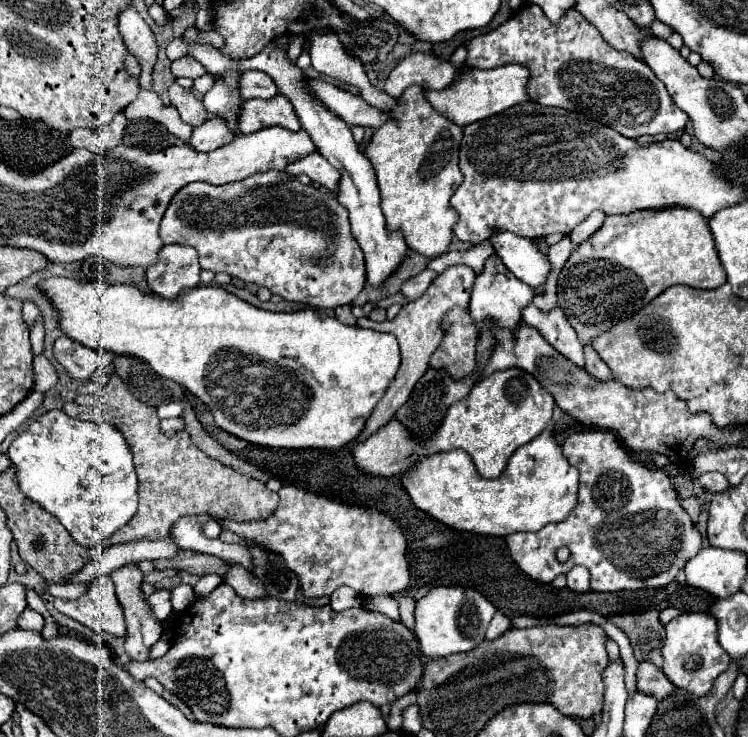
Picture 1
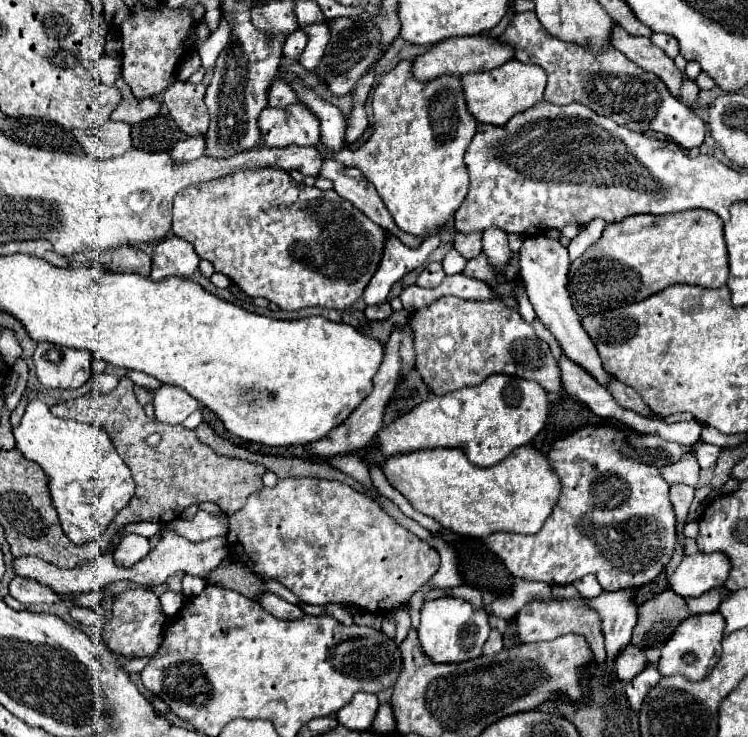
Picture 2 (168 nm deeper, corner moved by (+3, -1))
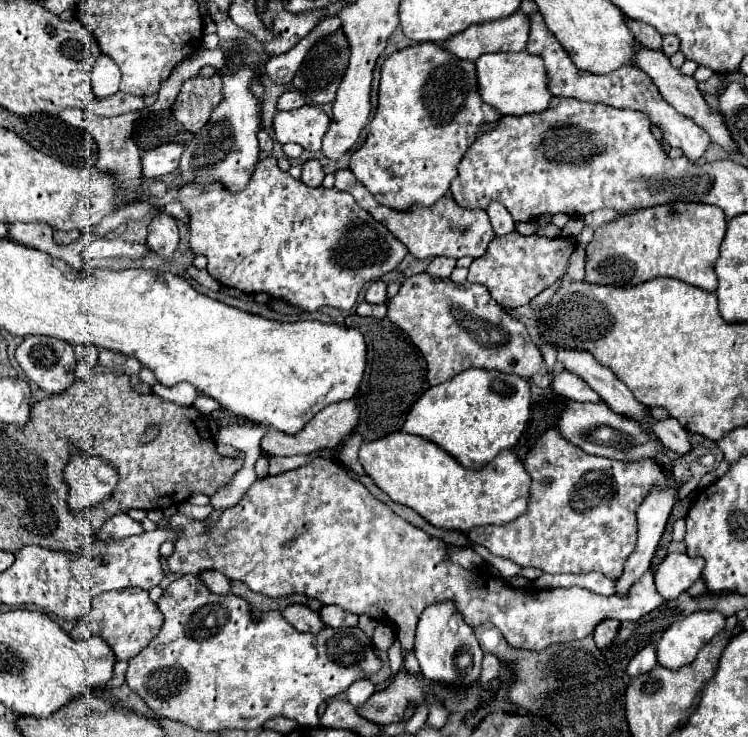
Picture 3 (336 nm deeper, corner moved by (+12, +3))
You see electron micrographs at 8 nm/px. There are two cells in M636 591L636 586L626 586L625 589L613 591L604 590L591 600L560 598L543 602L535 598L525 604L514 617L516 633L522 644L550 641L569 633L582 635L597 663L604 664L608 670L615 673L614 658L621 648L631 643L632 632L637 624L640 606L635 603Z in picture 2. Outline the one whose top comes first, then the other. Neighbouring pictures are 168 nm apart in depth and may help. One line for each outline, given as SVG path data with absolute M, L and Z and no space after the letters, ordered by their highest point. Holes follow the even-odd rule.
M626 586L625 589L604 590L594 599L586 600L588 605L600 613L608 654L604 666L614 673L614 658L621 648L631 643L632 632L637 624L640 606L635 603L636 591L636 586Z
M535 598L534 601L525 604L517 612L517 615L514 617L514 623L516 624L516 633L522 644L550 641L557 639L557 637L574 633L574 635L582 635L582 637L585 637L597 663L604 664L606 657L608 657L608 654L606 654L600 613L593 609L593 606L588 605L584 598L560 598L547 602Z

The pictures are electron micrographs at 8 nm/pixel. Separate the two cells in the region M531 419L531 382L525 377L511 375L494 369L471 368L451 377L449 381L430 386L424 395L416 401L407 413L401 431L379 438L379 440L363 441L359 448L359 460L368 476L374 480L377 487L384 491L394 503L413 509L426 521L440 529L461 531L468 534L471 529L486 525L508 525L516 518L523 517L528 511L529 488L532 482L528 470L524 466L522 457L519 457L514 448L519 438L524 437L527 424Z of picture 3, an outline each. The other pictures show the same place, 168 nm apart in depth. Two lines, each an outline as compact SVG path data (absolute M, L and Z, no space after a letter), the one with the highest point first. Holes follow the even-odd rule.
M471 368L451 377L449 381L430 386L419 401L410 408L401 431L432 441L444 452L450 453L465 469L478 470L492 462L500 451L516 448L519 438L524 437L530 419L531 382L529 379L494 369Z
M398 431L379 440L363 441L359 460L394 503L413 509L440 529L468 534L475 527L508 525L528 511L532 479L514 449L500 451L485 467L470 470L432 441Z

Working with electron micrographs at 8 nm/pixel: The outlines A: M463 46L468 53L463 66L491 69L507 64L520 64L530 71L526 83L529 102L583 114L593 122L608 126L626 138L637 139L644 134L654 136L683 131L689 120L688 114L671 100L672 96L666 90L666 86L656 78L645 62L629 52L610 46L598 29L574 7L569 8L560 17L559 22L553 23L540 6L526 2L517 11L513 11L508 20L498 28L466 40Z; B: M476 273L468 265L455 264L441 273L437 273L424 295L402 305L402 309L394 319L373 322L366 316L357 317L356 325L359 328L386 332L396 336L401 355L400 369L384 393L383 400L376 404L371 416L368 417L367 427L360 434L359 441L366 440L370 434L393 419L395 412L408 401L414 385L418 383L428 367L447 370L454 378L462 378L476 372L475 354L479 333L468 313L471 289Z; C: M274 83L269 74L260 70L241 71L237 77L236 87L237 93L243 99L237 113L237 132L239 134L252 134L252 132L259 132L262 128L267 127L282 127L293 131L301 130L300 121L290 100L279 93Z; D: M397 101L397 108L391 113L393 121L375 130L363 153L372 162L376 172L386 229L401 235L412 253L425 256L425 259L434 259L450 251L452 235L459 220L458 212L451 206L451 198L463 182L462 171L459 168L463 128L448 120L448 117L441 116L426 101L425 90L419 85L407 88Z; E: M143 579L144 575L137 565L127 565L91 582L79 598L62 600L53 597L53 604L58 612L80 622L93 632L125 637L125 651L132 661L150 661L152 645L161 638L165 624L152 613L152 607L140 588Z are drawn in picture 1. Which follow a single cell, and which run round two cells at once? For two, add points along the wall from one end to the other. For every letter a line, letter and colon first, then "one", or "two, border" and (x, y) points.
A: one
B: two, border (467, 309), (455, 306), (444, 317), (443, 338), (430, 354), (429, 366)
C: two, border (278, 93), (272, 97), (256, 97), (243, 101)
D: one
E: two, border (111, 575), (114, 593), (124, 616), (125, 637)

